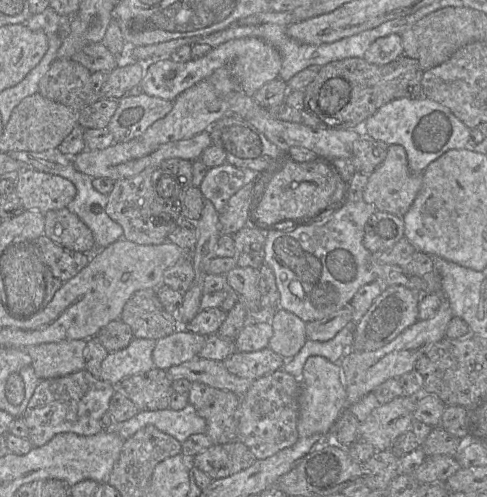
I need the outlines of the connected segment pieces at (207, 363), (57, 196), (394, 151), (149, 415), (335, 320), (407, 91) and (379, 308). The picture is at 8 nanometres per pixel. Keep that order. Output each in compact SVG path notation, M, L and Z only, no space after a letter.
M198 357L172 366L166 372L172 381L186 379L191 383L201 382L210 387L230 391L238 395L243 395L254 382L231 374L222 361Z
M23 168L16 179L16 194L25 210L48 212L67 207L77 189L68 179L33 168Z
M392 144L387 149L384 161L368 176L363 201L372 204L377 211L388 212L403 219L419 193L422 183L422 173L411 173L404 147Z
M188 403L188 405L184 409L178 411L171 410L170 408L156 411L140 411L129 420L121 423L114 423L111 429L103 430L114 431L116 434L120 436L120 438L126 440L132 435L134 435L138 430L148 425L152 425L160 431L173 436L181 444L191 435L204 433L206 434L207 429L205 419L199 416L195 408Z
M349 303L322 319L306 323L307 339L320 342L333 339L340 330L352 321L352 316L353 308Z
M404 54L383 65L369 63L364 57L332 61L321 66L316 77L305 87L302 109L328 128L355 129L382 105L394 99L423 97L424 71L416 59Z
M402 285L385 287L357 323L352 349L356 351L373 351L395 339L401 332L418 321L420 297L419 292Z

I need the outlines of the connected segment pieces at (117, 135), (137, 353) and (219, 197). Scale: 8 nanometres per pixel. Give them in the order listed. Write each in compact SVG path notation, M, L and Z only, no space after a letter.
M124 96L107 129L115 143L124 143L140 137L154 122L164 118L173 107L173 102L149 96Z
M134 338L125 348L108 353L101 364L100 379L117 386L128 377L152 370L156 341Z
M224 163L209 168L199 188L204 199L211 201L215 210L220 213L230 197L246 184L248 176L244 170Z

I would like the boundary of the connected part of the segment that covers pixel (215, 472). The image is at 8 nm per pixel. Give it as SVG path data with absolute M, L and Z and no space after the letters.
M240 441L214 444L192 459L192 464L206 473L212 480L234 475L256 461L251 450Z

